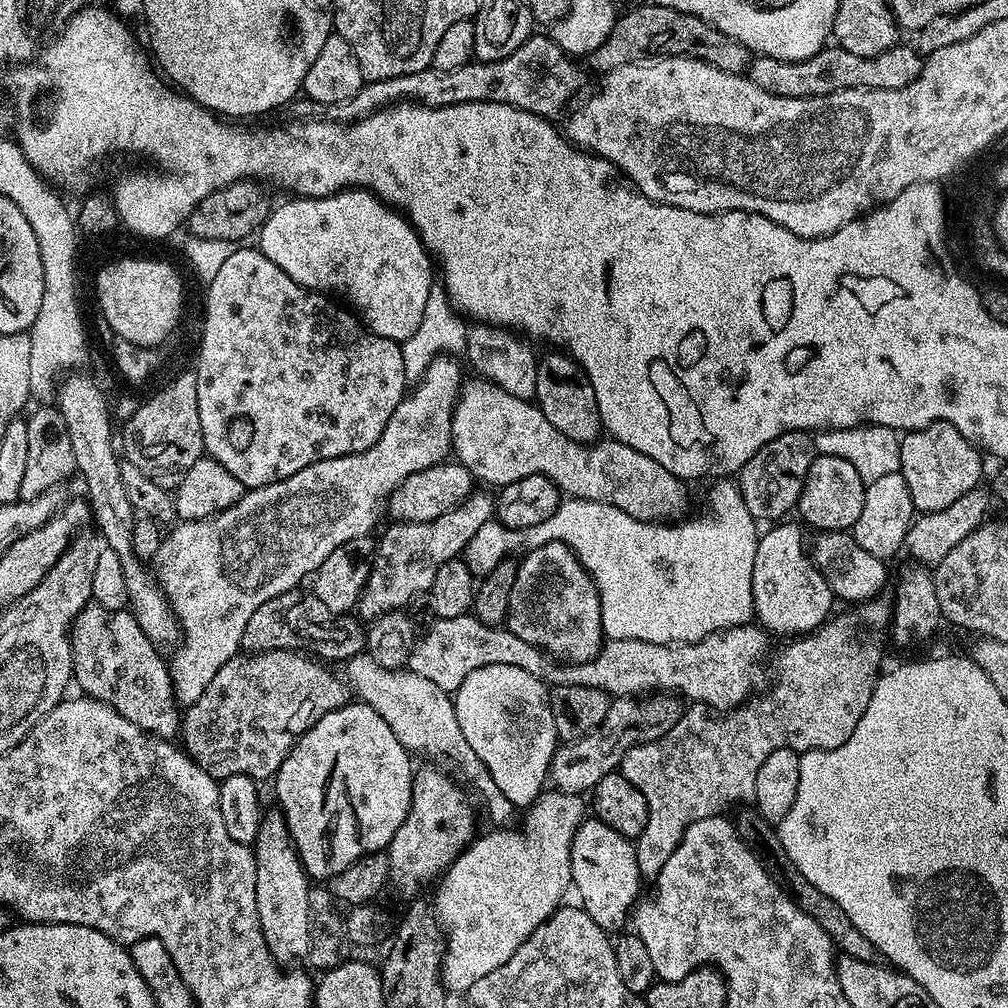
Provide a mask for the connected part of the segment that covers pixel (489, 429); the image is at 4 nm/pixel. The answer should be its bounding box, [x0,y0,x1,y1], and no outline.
[452,383,689,522]

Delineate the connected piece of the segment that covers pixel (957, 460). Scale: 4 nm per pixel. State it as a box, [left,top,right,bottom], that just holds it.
[900,420,984,513]

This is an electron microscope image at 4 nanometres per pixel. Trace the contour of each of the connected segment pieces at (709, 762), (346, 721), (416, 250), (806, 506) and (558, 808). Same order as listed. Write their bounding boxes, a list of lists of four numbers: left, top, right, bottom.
[[619,598,892,878],[274,702,414,881],[258,188,434,342],[795,455,866,532],[434,790,586,993]]

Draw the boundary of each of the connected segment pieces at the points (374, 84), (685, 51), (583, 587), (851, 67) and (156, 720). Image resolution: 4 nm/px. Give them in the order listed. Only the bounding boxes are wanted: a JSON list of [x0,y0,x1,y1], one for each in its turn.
[[326,34,581,122],[586,2,750,74],[506,540,606,664],[746,46,925,98],[72,602,182,742]]

